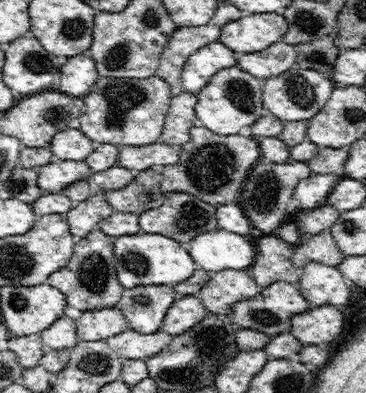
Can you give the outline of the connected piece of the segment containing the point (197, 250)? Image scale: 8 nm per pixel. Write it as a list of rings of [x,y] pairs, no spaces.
[[[223,229],[202,232],[191,242],[190,257],[213,277],[224,269],[246,269],[254,262],[252,244]]]

